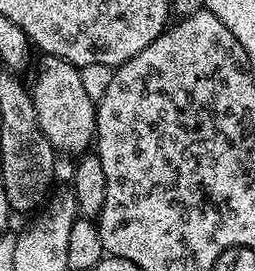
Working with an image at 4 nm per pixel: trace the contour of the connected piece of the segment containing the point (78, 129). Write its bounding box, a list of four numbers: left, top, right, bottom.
[30,55,98,158]

